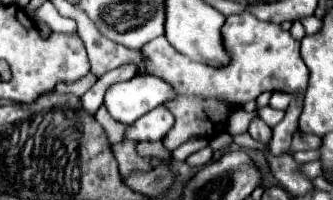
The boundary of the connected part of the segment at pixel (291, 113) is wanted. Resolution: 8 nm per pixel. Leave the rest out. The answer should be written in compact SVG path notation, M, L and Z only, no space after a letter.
M294 95L294 99L290 101L288 109L286 109L286 117L272 129L272 141L270 141L270 149L274 155L282 155L288 151L290 147L290 139L294 135L294 131L298 129L298 117L302 111L302 99L304 95Z

